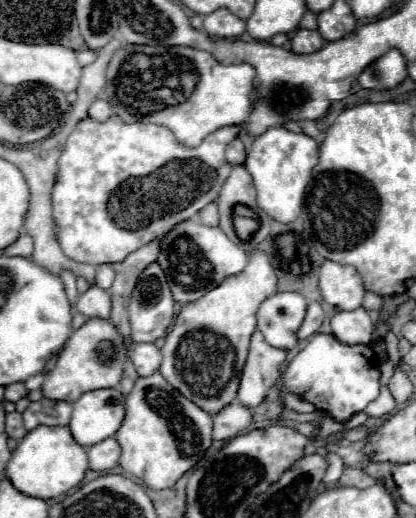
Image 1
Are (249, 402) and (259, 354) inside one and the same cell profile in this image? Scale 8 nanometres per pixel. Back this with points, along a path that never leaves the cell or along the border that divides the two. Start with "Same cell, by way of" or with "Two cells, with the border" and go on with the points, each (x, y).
Same cell, by way of (256, 378)

